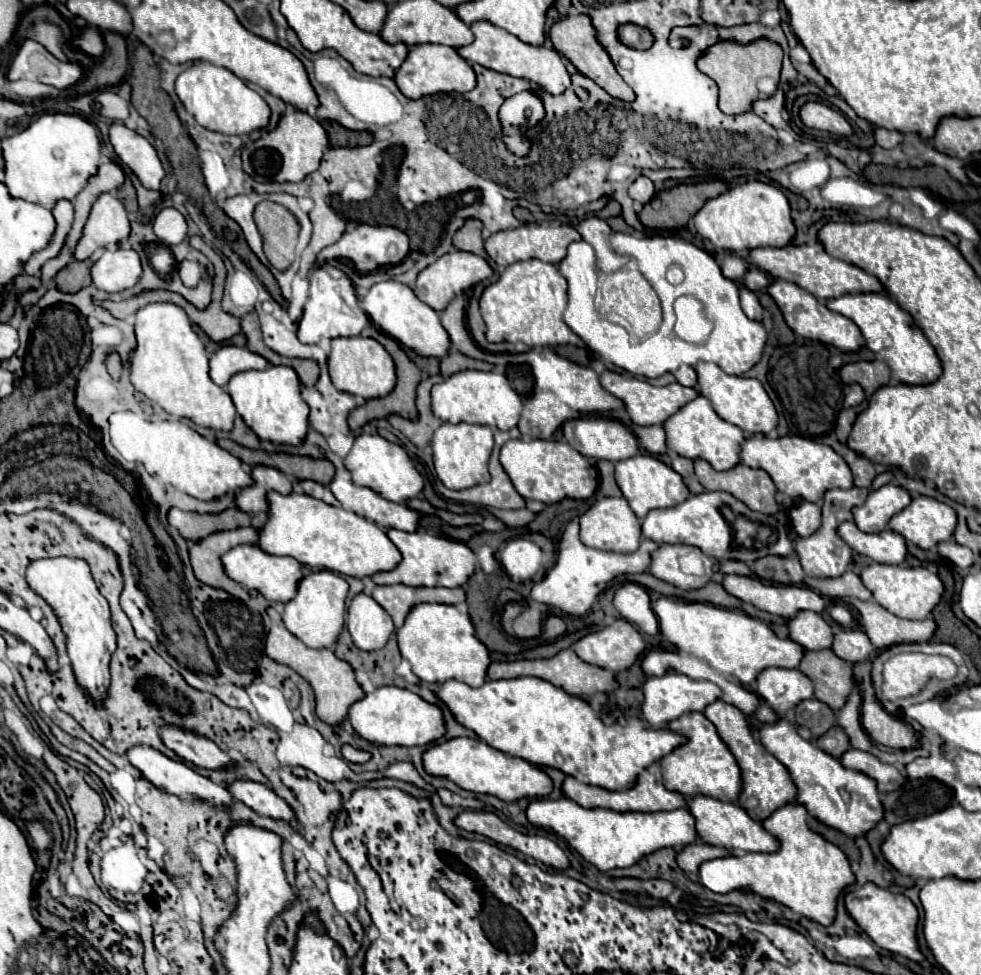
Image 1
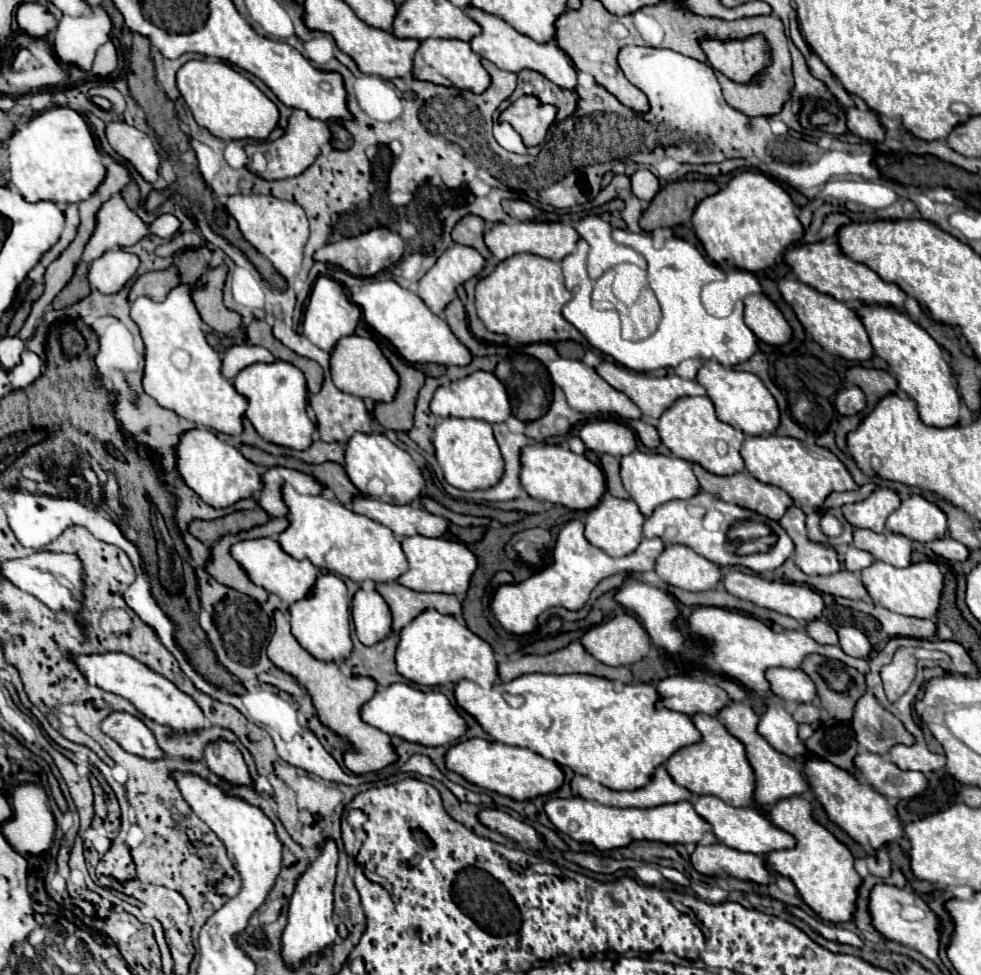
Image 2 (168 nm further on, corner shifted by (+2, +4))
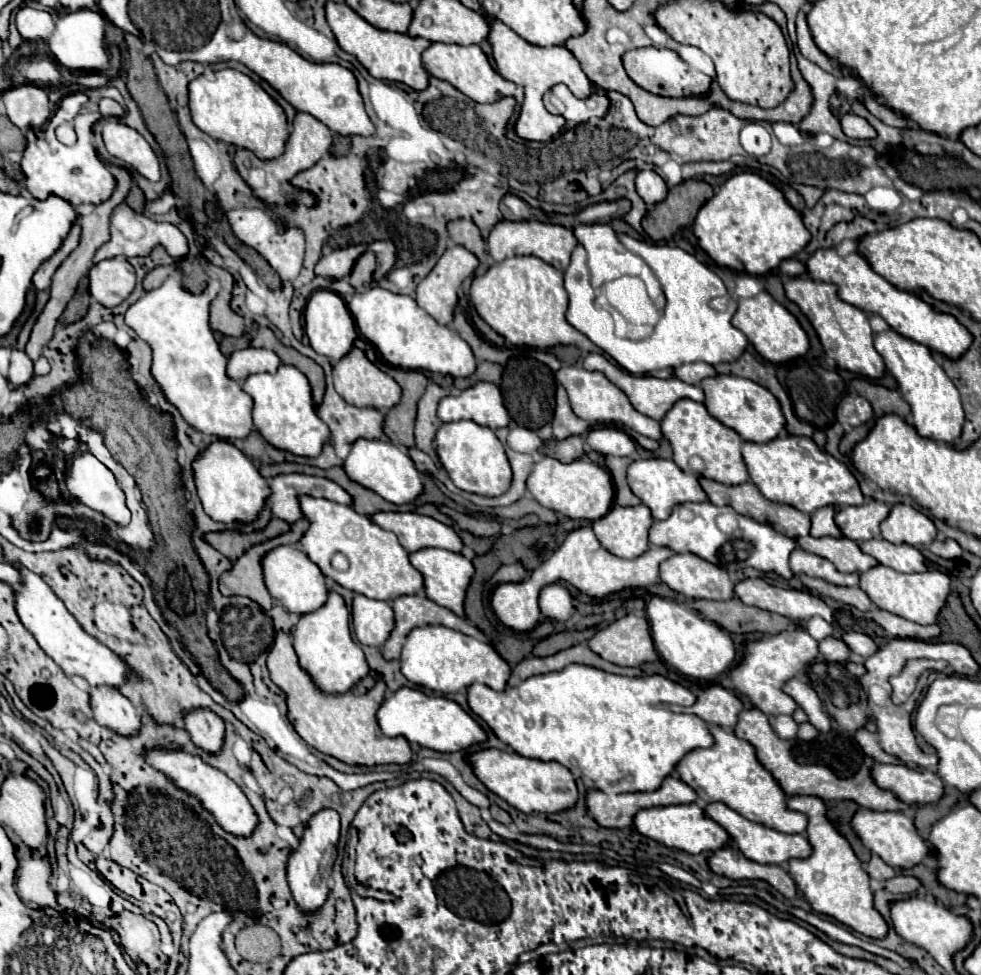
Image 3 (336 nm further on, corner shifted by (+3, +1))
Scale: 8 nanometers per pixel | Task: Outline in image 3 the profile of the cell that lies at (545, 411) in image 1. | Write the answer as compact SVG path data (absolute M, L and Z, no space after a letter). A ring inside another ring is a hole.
M561 384L557 386L557 406L555 406L555 418L553 418L553 434L557 440L563 440L567 436L575 434L587 434L591 428L591 422L585 422L575 416L571 410L571 404L567 400L565 388Z

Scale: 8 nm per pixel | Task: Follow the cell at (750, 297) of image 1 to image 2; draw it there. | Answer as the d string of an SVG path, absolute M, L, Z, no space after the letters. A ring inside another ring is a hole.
M764 293L744 299L744 321L754 335L768 345L784 345L792 337L792 329L784 315Z

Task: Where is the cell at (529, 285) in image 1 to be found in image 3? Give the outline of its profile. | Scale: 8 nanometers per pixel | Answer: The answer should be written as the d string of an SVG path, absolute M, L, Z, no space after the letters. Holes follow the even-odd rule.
M513 256L493 264L483 276L473 278L469 298L479 316L513 346L547 350L555 344L573 344L583 352L601 352L601 348L565 320L567 292L563 272L535 256Z

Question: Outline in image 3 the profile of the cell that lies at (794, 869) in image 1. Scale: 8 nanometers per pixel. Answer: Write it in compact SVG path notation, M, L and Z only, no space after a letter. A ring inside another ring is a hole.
M789 796L787 806L791 810L803 812L809 818L807 838L813 846L813 854L805 860L791 860L789 876L793 876L797 888L803 892L811 908L819 914L827 914L839 920L841 924L853 928L859 934L865 934L869 938L885 938L889 926L873 906L873 892L869 886L871 878L863 870L851 844L827 818L827 804L817 796Z

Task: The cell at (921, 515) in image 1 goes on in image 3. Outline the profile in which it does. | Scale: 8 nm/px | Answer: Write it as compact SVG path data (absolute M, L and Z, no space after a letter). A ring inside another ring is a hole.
M895 504L889 516L881 522L881 536L893 544L929 546L935 540L935 524L907 504Z

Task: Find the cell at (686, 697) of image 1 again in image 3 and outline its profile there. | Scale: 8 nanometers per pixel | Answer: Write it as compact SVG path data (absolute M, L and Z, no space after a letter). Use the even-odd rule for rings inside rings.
M713 683L701 690L701 694L697 696L697 702L693 706L683 708L683 706L671 704L669 708L673 712L697 714L699 718L703 718L709 724L733 728L739 720L739 712L743 710L743 704L731 690L725 690L723 686Z

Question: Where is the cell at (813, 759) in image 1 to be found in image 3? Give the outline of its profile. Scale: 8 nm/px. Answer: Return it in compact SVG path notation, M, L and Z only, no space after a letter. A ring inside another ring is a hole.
M859 808L857 814L851 820L855 832L859 834L861 842L877 856L881 856L889 866L909 870L923 862L929 856L929 844L925 844L925 838L917 834L913 816L903 812L875 812L867 808Z

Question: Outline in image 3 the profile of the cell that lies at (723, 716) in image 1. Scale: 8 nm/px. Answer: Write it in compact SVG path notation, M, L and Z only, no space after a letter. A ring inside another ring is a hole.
M751 708L741 712L739 722L735 726L735 734L755 746L759 762L777 778L777 782L781 784L787 796L809 794L809 796L819 796L823 800L839 800L839 798L855 800L859 806L867 810L877 810L877 812L885 812L885 810L903 812L911 808L911 804L897 800L893 792L879 788L875 780L871 784L871 768L875 760L865 756L863 750L857 746L857 742L851 740L847 732L831 730L827 734L819 734L811 742L803 742L797 738L781 740L773 732L767 716L761 710ZM835 742L841 742L841 748Z

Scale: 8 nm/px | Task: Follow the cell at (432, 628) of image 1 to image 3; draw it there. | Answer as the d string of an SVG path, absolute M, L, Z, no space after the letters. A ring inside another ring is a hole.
M423 626L411 630L407 636L401 652L401 672L409 682L421 688L451 694L469 688L473 682L487 684L493 690L503 690L507 686L511 666L489 642L481 642L445 626Z

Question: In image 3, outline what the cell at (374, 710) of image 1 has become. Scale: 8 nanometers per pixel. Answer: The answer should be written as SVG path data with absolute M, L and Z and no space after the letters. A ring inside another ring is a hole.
M401 688L387 696L377 712L377 720L385 736L405 736L409 742L437 752L457 752L487 740L485 730L457 702L443 696L429 696L415 688Z

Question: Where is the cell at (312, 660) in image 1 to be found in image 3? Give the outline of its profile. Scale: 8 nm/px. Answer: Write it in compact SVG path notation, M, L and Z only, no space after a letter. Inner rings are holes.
M285 632L275 636L275 644L267 658L267 668L271 672L271 680L285 692L287 696L287 712L289 720L293 720L293 728L297 734L317 748L323 754L335 756L347 764L361 764L361 766L377 766L377 764L407 764L413 758L411 744L405 738L387 738L379 724L377 724L377 708L381 706L387 686L379 680L373 690L363 696L343 694L333 696L321 692L311 676L299 666L297 654L291 646L291 638Z

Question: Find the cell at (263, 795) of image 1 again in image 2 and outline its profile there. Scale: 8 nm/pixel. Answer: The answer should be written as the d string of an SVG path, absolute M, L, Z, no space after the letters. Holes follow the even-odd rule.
M216 741L206 747L206 763L212 773L228 781L230 785L252 785L254 783L240 751L226 741Z

